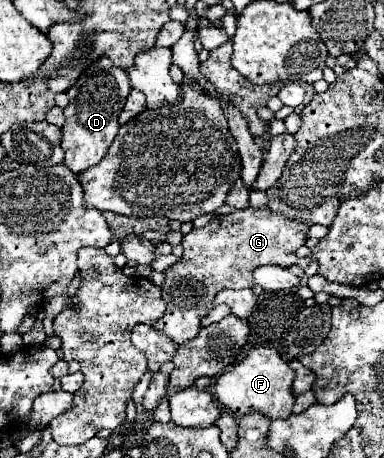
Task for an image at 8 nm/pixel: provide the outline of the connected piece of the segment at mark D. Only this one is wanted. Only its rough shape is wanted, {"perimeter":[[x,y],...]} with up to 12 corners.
{"perimeter":[[108,57],[68,91],[62,127],[72,173],[100,163],[132,87]]}

